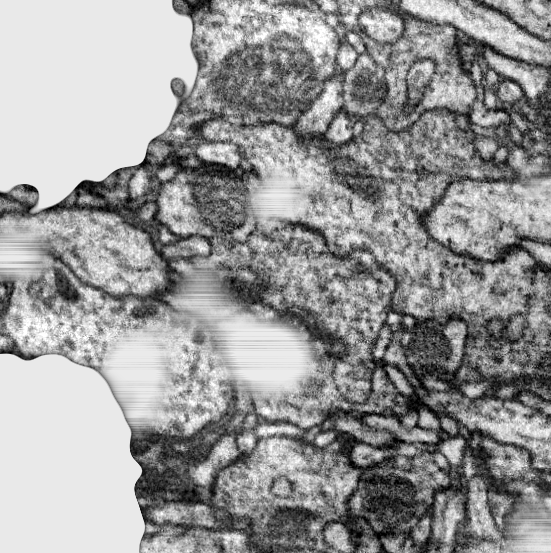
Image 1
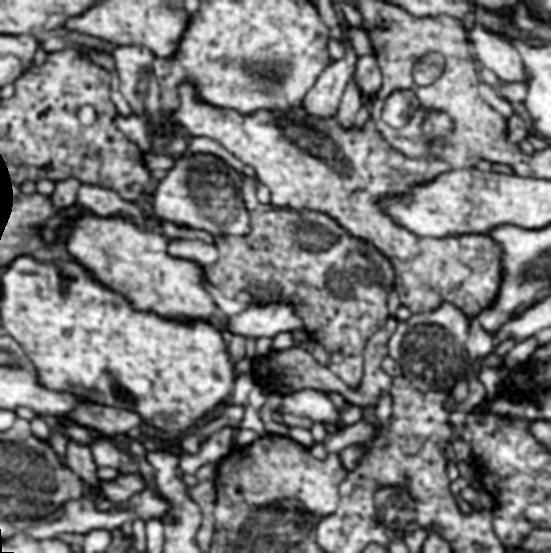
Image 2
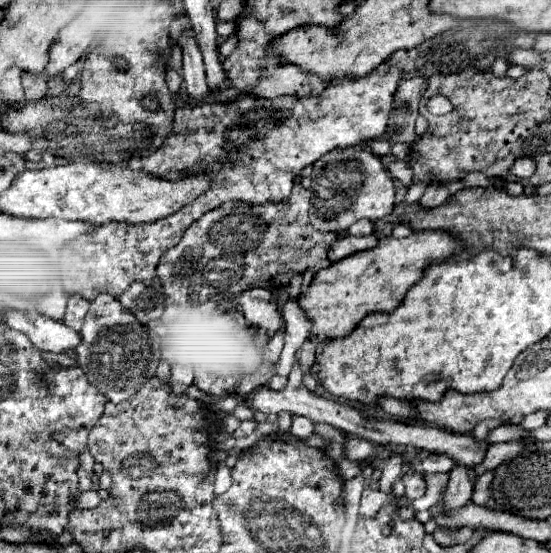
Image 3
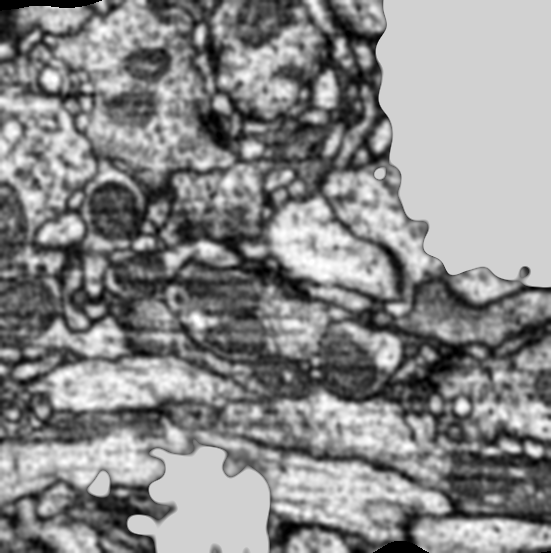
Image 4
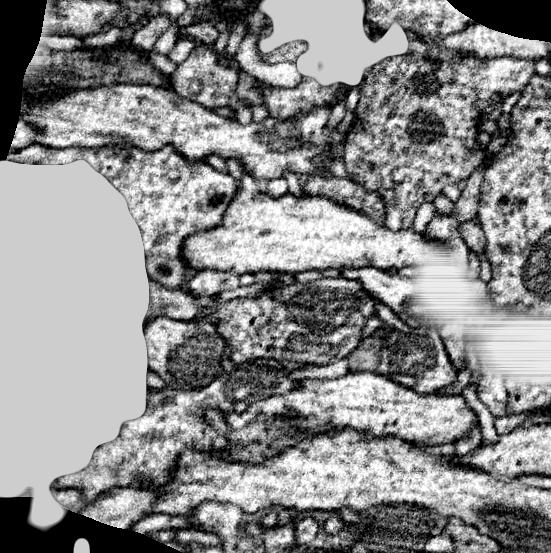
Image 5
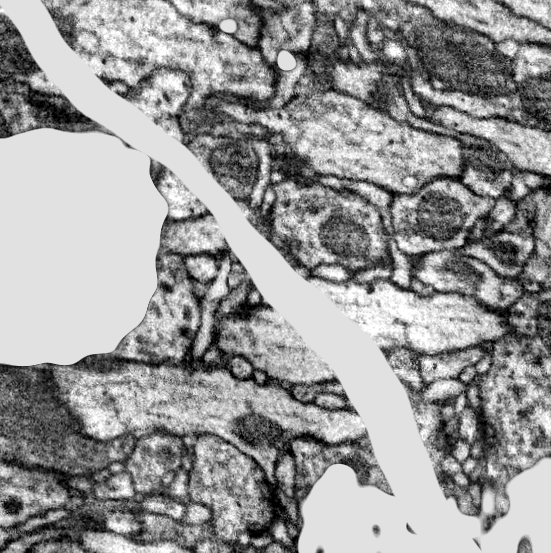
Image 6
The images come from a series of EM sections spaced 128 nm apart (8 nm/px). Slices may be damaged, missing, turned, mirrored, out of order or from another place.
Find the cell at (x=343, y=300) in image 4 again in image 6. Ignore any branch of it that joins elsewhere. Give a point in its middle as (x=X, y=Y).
(x=205, y=269)

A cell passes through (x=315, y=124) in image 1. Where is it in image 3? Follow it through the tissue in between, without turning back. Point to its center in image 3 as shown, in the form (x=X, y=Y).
(x=197, y=2)

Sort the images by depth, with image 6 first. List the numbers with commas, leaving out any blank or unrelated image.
6, 5, 4, 3, 2, 1

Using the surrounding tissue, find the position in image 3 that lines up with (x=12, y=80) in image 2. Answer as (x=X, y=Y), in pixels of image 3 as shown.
(x=538, y=80)

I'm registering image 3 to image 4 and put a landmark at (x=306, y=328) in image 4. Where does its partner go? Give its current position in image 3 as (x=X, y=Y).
(x=299, y=222)

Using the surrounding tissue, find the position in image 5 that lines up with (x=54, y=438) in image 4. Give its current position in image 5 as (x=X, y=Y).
(x=471, y=467)

